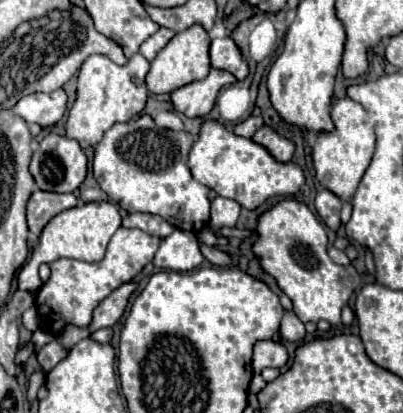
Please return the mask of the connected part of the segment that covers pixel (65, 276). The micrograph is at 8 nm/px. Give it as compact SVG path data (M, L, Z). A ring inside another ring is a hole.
M121 226L113 234L113 238L107 246L107 254L101 262L89 264L89 262L71 260L71 258L59 258L59 260L51 262L51 276L37 290L37 296L35 296L41 330L51 332L53 336L59 336L69 324L87 328L93 320L93 310L97 308L97 304L101 300L105 300L123 282L133 280L133 276L139 274L147 262L153 260L155 252L159 248L159 242L161 240L157 236L151 236L143 230Z

